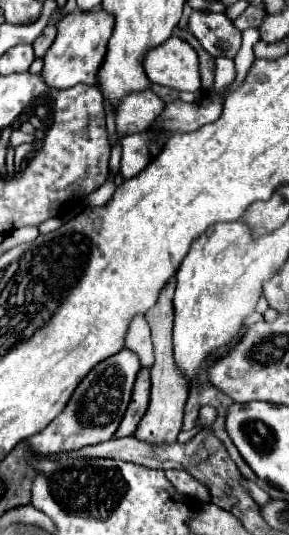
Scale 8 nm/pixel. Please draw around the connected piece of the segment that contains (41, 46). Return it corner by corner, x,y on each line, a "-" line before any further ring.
49,23
43,33
33,41
33,49
35,49
35,57
41,57
45,55
45,51
51,47
51,43
55,41
55,35
57,35
57,27
53,23

